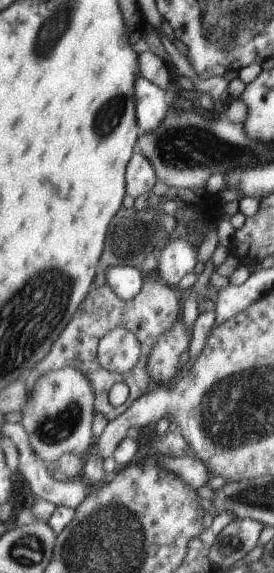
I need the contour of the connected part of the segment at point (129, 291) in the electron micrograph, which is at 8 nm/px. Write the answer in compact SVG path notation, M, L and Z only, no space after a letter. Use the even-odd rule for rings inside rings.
M116 266L111 267L105 273L106 284L121 300L130 301L142 291L145 274L140 268Z

